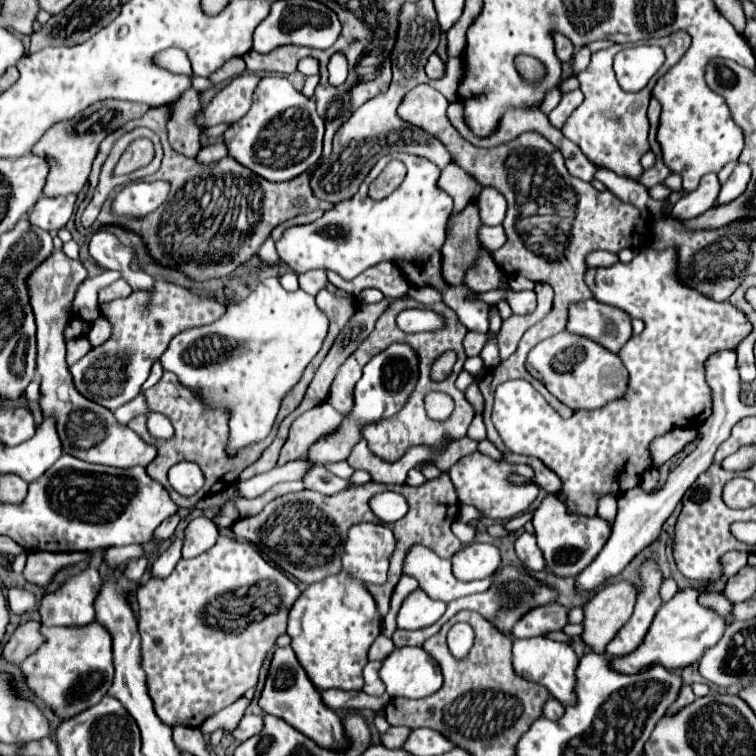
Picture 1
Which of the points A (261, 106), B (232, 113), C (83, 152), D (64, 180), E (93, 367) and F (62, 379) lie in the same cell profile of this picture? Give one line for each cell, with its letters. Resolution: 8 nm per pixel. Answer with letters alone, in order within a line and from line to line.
A
B
C D
E
F

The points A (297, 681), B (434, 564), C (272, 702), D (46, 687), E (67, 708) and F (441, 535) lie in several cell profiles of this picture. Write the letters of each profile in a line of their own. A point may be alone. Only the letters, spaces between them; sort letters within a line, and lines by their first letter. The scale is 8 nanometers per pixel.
A C
B
D E
F

